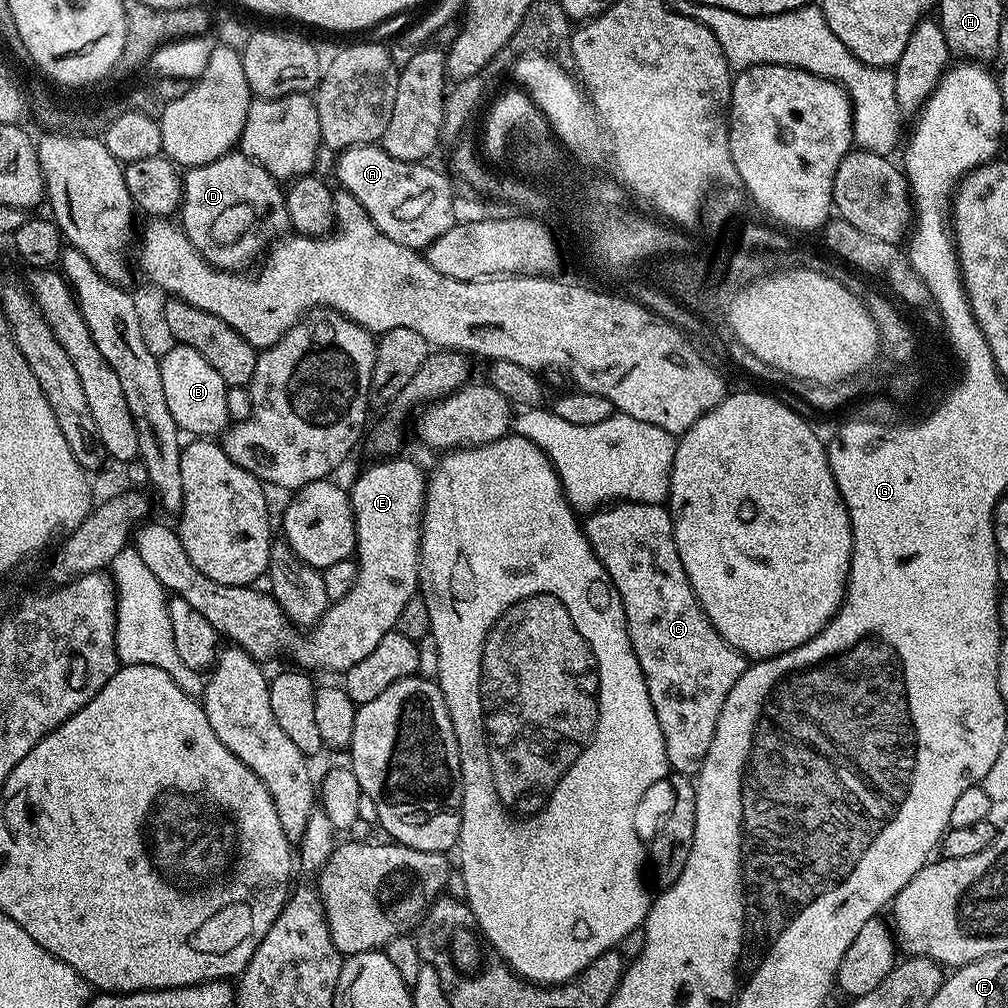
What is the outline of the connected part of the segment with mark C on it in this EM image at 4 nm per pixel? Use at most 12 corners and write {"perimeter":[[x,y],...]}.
{"perimeter":[[664,504],[589,511],[669,769],[695,777],[749,661]]}

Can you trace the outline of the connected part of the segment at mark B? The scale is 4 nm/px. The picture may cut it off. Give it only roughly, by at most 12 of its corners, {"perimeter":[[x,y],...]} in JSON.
{"perimeter":[[198,350],[160,360],[166,406],[192,438],[230,424],[228,385]]}

